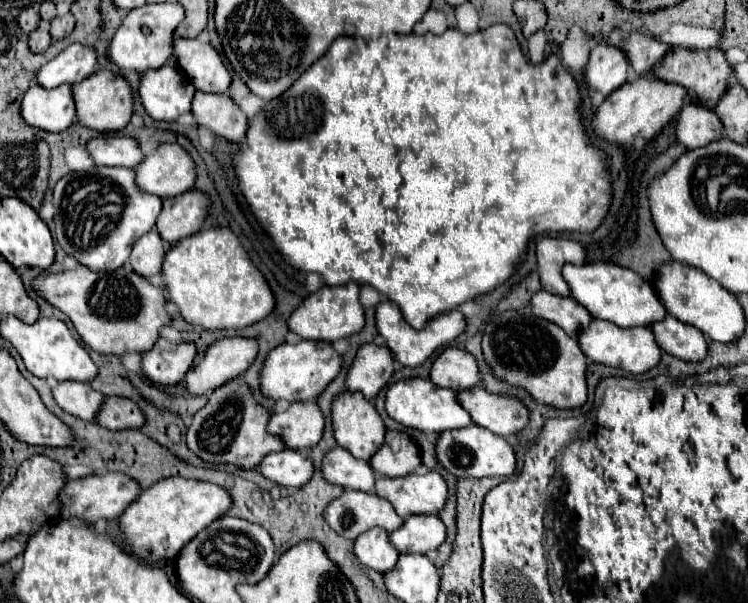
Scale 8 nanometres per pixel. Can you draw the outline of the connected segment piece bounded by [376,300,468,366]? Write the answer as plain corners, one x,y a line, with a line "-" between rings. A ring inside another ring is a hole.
384,300
376,308
376,326
378,326
380,336
386,340
386,346
396,356
398,364
402,364
402,366
420,366
426,358
430,358
430,354
434,350
438,350
440,346
456,340
466,330
468,322
466,322
466,316
462,312
452,310
452,312
446,312
446,314
440,314
440,316
432,318
422,330
416,330
402,318
402,312
398,310
398,306
394,306
394,302

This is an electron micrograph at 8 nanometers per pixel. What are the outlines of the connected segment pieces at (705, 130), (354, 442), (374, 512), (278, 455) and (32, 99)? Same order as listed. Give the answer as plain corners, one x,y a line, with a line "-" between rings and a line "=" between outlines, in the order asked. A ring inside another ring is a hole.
690,102
678,114
676,136
688,150
694,150
708,146
710,142
718,142
726,134
722,130
722,120
714,110
706,110
=
348,390
338,394
332,402
332,426
334,426
336,442
362,460
370,460
382,448
382,442
386,438
384,420
380,418
374,404
362,398
362,394
350,394
=
344,490
340,498
328,504
326,522
340,536
354,540
374,526
394,532
402,526
404,518
398,518
398,514
394,514
394,506
378,498
378,494
=
284,448
268,454
260,464
260,472
280,486
298,488
312,478
314,462
310,462
310,456
302,454
300,450
=
62,84
52,90
42,90
42,86
30,86
24,100
22,100
22,118
36,128
48,130
48,132
62,132
68,130
76,122
76,106
74,106
74,94
70,84

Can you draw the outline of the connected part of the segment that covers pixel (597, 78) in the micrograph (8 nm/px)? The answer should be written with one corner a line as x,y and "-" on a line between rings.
598,42
592,52
590,60
586,64
586,82
590,88
602,92
608,96
612,90
616,90
620,84
628,78
628,66
626,56
622,56
622,50
616,46
610,46
608,42

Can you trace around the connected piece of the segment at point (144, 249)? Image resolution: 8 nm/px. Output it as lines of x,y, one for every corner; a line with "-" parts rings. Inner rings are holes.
150,230
142,238
138,238
138,242
134,244
128,264
134,272
150,278
162,270
164,256
166,256
166,248
162,244
162,238
158,238
156,230

